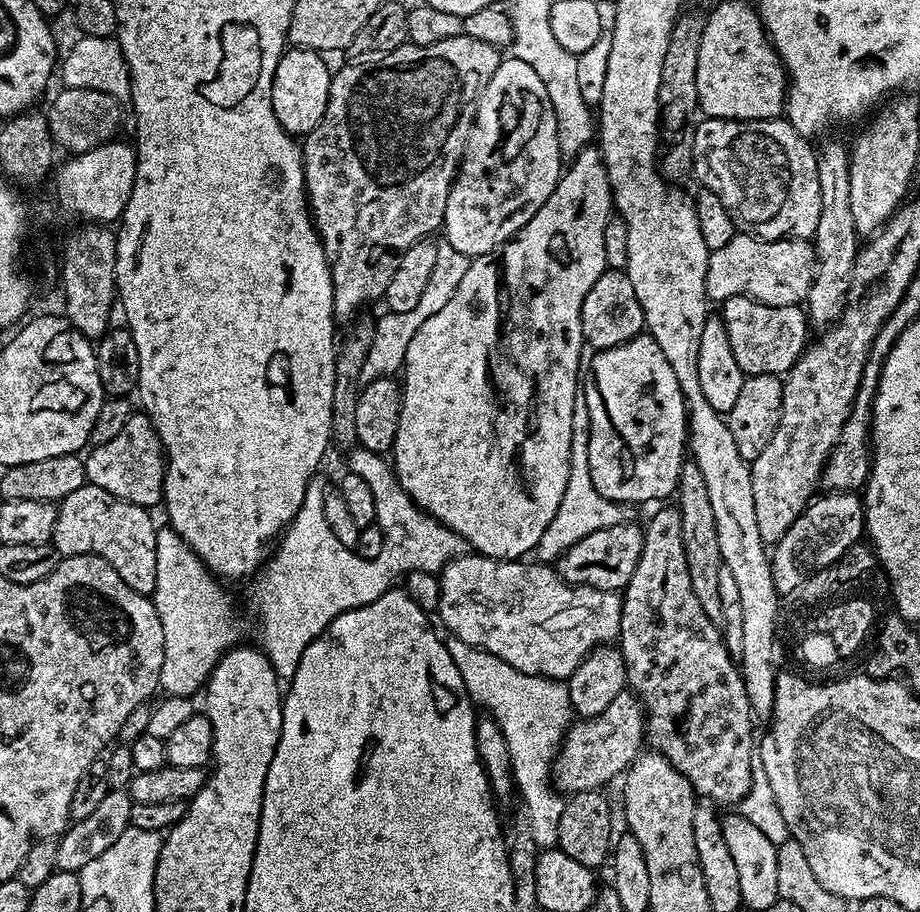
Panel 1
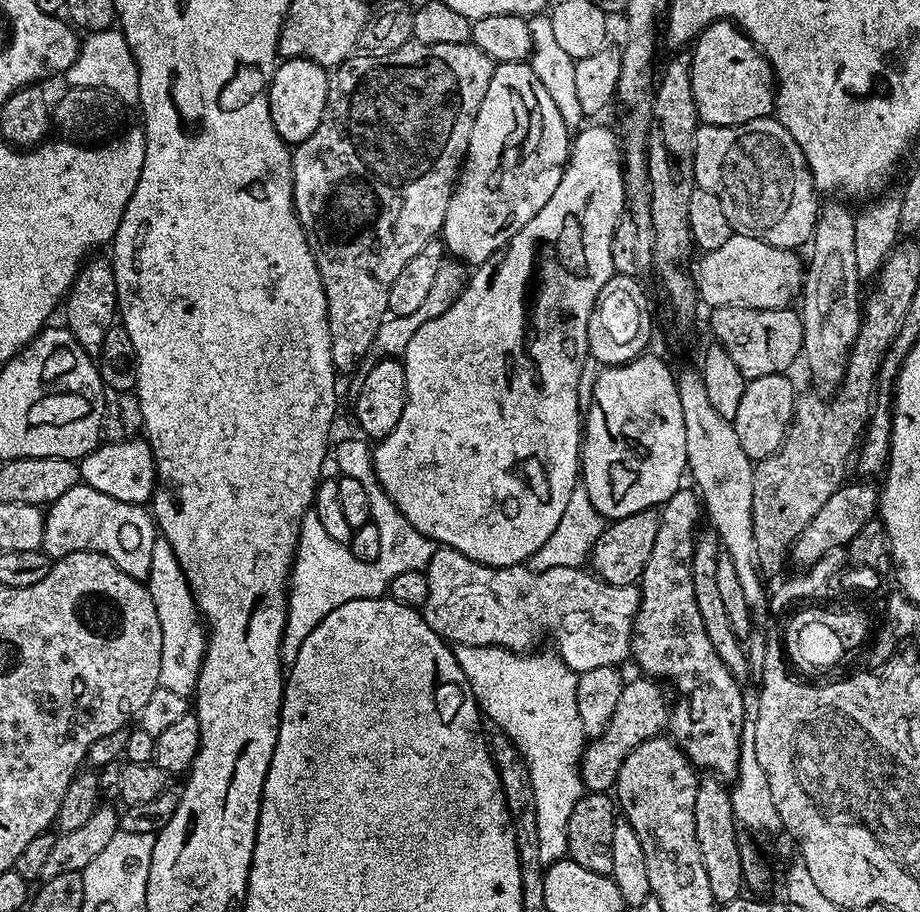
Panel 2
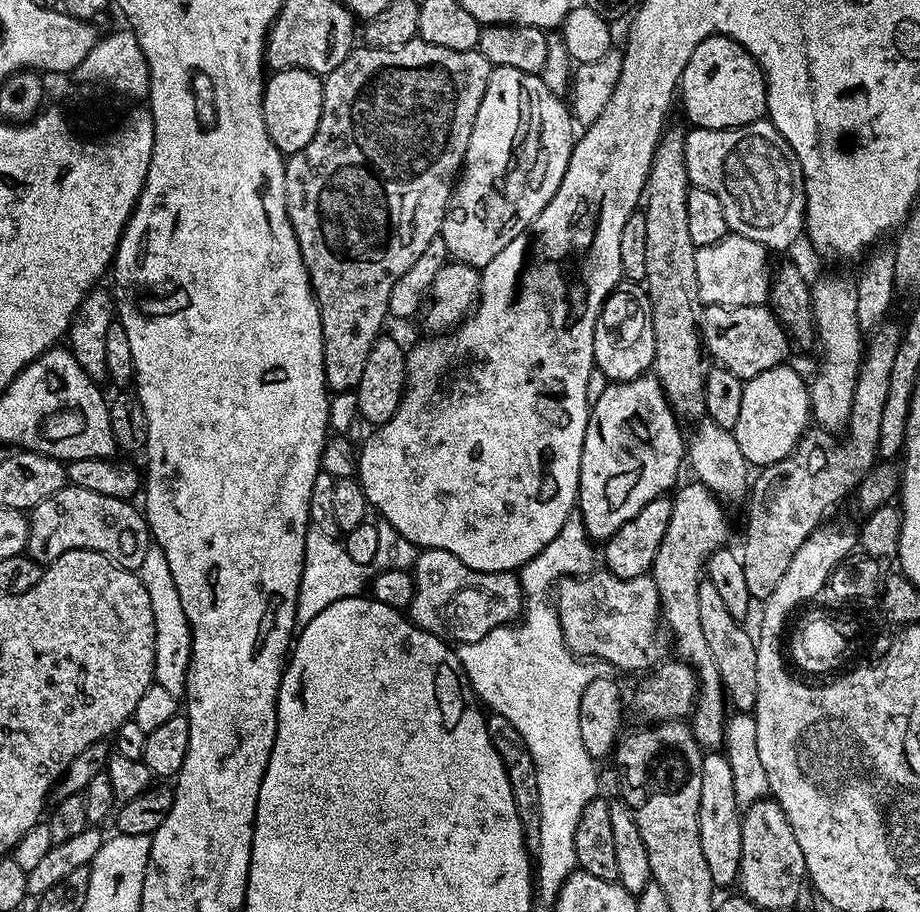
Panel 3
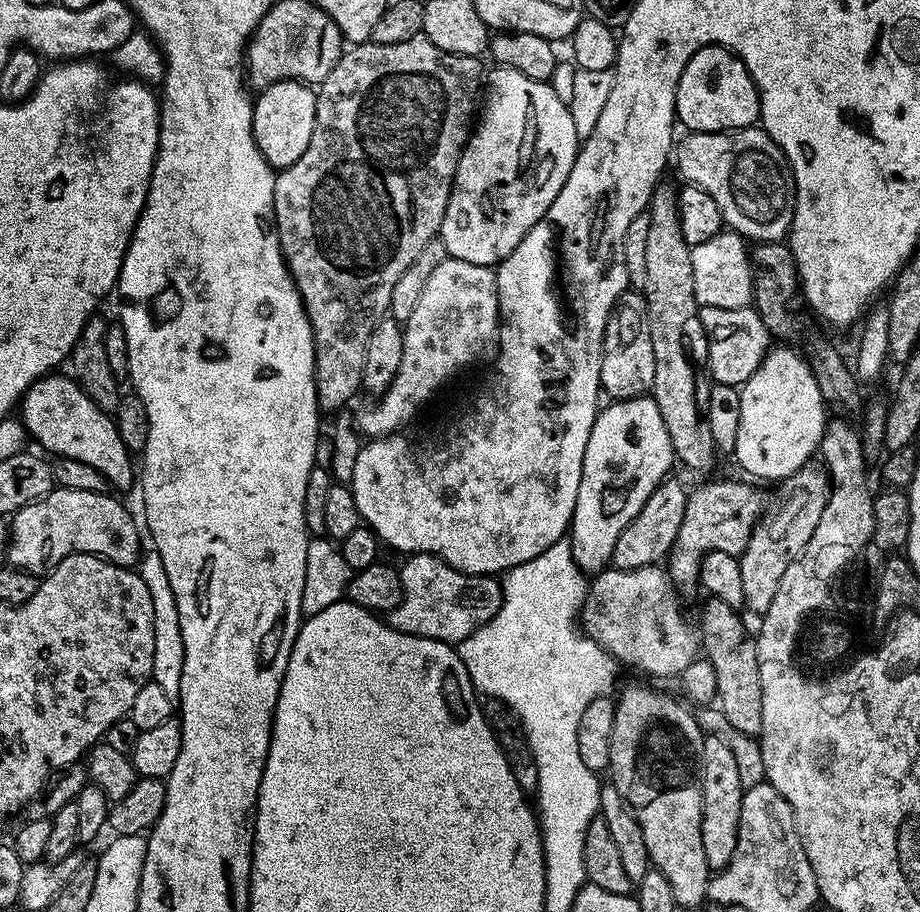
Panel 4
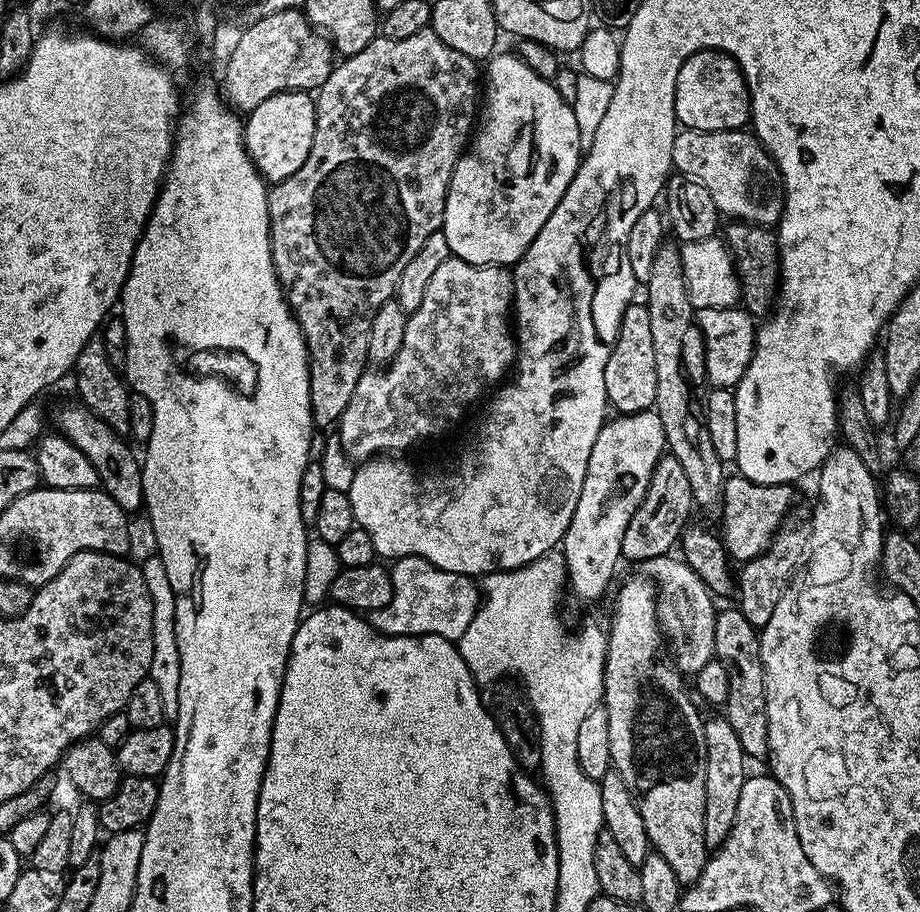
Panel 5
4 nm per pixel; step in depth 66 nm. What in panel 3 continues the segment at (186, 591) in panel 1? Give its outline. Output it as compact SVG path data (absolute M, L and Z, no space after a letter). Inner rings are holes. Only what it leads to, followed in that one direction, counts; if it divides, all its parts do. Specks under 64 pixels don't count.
M155 546L146 550L146 558L138 570L140 580L150 594L150 610L154 610L154 680L177 698L183 697L189 658L192 656L192 627L182 610L182 598L178 598L178 586L170 575L166 554Z

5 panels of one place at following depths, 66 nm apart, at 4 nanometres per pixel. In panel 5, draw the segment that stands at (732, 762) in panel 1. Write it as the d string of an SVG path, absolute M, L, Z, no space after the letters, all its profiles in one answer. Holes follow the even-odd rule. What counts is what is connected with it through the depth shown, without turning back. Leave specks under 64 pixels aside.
M739 474L729 475L724 482L724 521L718 527L729 557L743 562L761 556L772 543L773 536L784 523L784 517L793 511L795 487L792 484L755 484Z

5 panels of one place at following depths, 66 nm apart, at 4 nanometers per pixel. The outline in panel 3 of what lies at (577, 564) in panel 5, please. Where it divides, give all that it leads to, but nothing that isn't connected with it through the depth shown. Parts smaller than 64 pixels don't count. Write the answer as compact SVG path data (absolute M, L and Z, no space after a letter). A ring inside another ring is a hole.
M645 374L639 376L637 380L622 380L619 382L609 383L608 388L600 392L600 397L593 399L590 404L588 413L588 425L584 435L584 445L582 446L582 462L580 463L580 495L578 497L578 515L584 520L584 525L588 531L589 537L596 542L607 542L615 532L634 514L641 512L654 498L671 493L674 485L677 483L676 475L680 472L680 463L686 460L686 436L680 433L681 421L672 410L671 404L664 396L664 388L655 375Z

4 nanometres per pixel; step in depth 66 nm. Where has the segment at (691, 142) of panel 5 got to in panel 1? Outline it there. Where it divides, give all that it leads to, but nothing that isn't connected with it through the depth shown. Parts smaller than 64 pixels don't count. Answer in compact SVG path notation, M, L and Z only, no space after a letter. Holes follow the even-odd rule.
M704 118L697 123L692 134L692 172L700 179L699 187L706 192L718 194L722 198L722 206L730 214L737 233L756 236L760 240L808 240L815 237L816 227L820 221L820 183L818 182L818 152L815 147L811 148L809 137L800 136L794 130L794 126L787 119L777 118L774 120L717 120L715 118Z

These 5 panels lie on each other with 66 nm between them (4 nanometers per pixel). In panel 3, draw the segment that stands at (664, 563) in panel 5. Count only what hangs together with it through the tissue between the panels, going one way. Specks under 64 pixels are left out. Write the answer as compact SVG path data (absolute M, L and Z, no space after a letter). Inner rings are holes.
M596 570L589 575L569 579L565 584L568 585L554 599L554 607L560 613L560 625L570 651L581 658L591 658L608 666L613 664L624 672L636 672L639 668L651 669L661 659L656 649L656 620L658 624L661 619L660 599L651 575L623 580L607 570Z

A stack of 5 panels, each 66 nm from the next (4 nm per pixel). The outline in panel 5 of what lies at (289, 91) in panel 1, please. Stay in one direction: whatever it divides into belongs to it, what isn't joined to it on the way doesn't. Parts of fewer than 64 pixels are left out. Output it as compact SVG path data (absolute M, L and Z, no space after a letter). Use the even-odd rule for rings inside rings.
M304 90L276 92L253 112L247 113L242 127L244 149L248 151L248 158L260 175L268 182L285 180L302 166L302 162L306 162L306 154L310 154L316 129L315 99Z

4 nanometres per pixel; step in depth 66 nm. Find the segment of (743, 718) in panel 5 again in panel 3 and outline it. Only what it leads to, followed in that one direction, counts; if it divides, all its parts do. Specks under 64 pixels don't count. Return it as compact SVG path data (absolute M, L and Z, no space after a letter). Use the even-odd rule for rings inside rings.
M701 579L698 586L698 619L702 622L702 635L714 654L714 666L722 678L724 694L729 705L737 713L751 713L758 698L758 654L753 633L744 629L745 625L730 615L726 601L720 597L714 582Z

